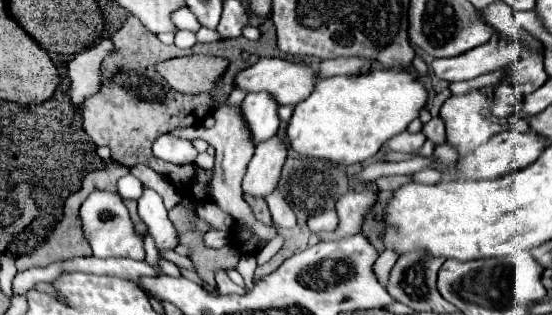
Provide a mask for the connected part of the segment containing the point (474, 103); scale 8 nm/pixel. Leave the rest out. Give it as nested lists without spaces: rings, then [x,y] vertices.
[[[477,88],[467,94],[461,94],[461,96],[451,96],[443,104],[441,116],[443,116],[445,128],[447,128],[447,142],[453,144],[461,156],[469,154],[479,144],[485,144],[493,134],[499,134],[501,130],[517,130],[521,134],[531,132],[531,126],[519,116],[507,116],[507,118],[493,116],[491,114],[493,104],[495,104],[495,94],[491,94],[491,88]]]

